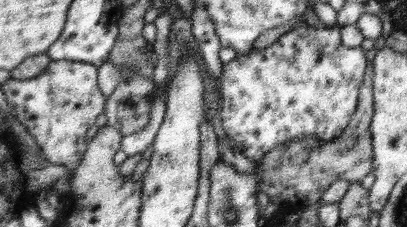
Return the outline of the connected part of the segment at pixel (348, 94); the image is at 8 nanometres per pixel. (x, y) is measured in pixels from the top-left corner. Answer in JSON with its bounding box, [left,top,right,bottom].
[219,24,371,163]

